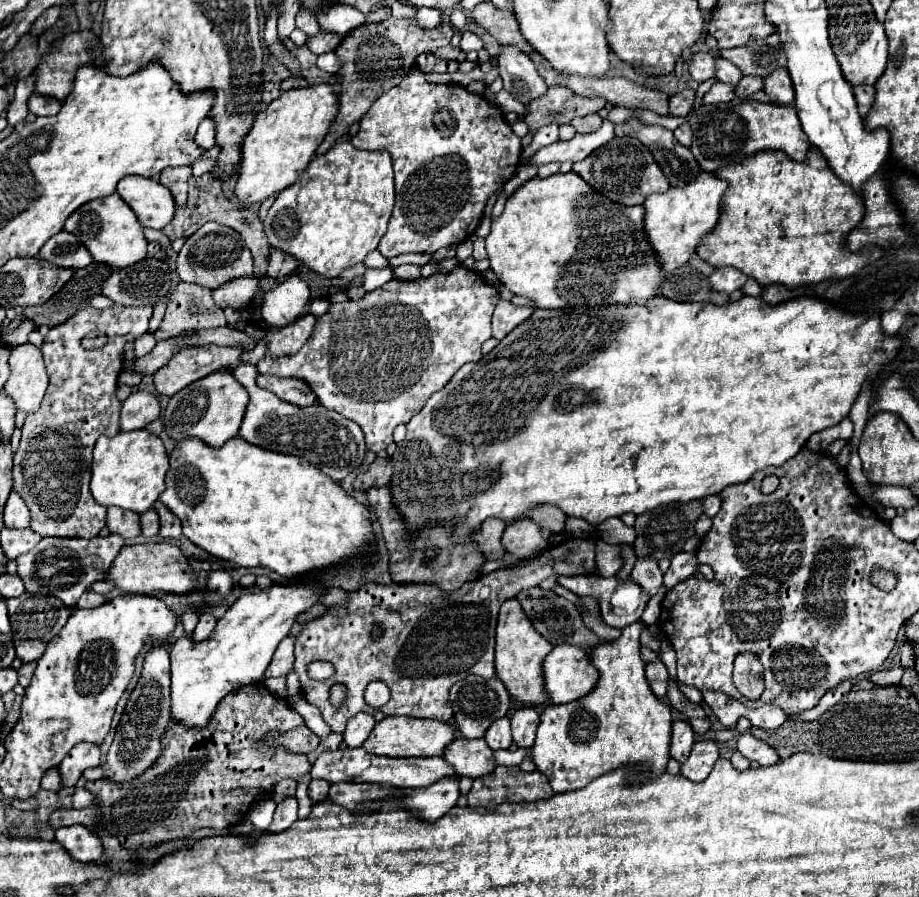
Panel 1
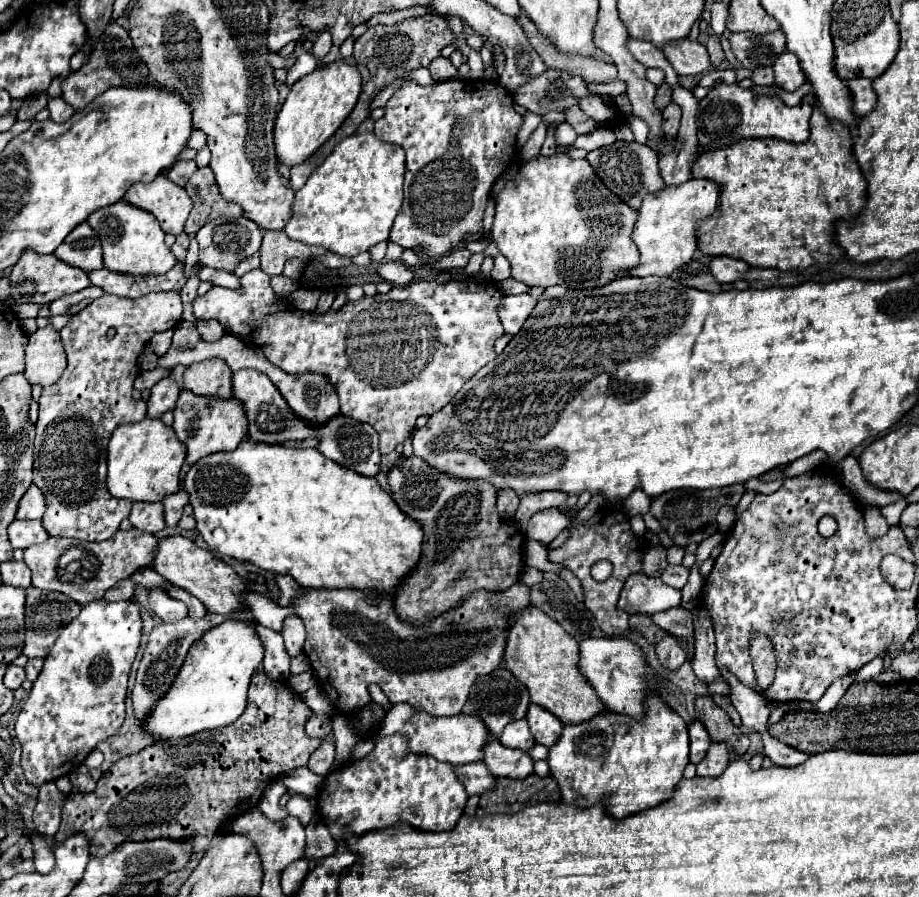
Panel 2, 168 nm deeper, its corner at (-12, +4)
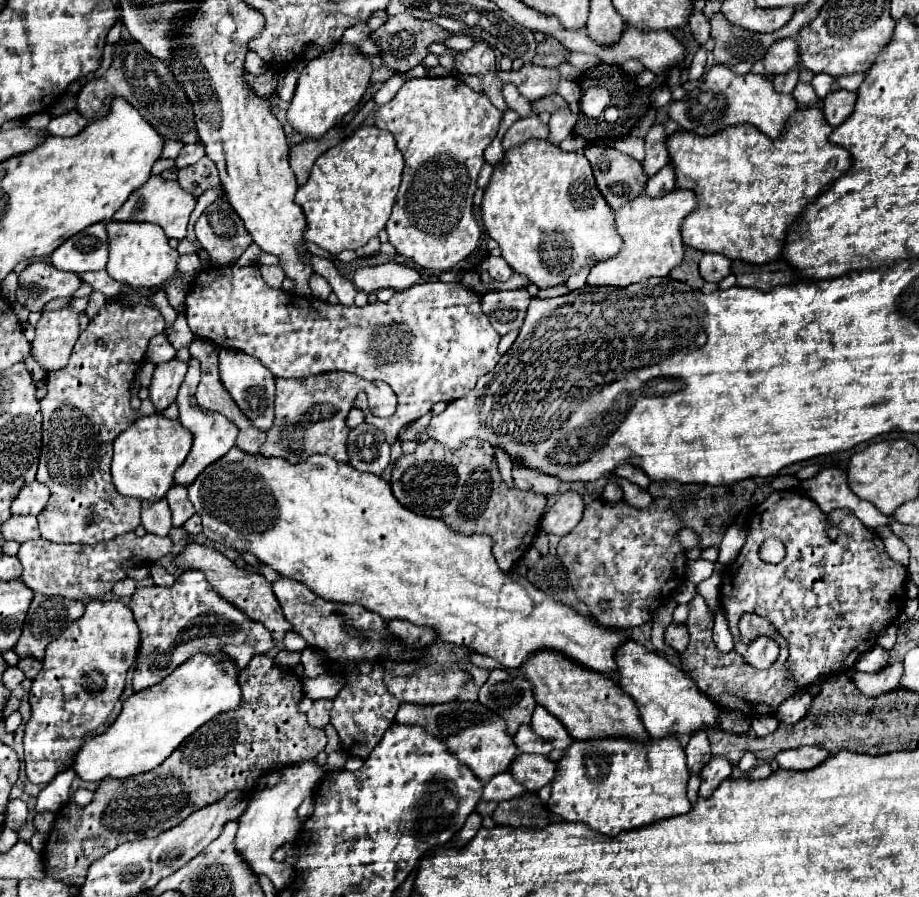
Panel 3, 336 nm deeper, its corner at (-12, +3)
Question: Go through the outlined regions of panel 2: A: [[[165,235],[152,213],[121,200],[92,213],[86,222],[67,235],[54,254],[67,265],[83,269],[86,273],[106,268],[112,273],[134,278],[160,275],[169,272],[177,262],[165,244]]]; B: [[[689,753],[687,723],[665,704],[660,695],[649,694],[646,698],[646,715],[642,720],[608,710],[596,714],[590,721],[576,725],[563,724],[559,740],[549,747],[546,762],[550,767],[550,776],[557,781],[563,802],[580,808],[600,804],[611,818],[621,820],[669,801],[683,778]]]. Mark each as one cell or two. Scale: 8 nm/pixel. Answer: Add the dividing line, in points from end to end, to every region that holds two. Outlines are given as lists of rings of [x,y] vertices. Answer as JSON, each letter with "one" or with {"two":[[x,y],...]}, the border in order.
{"A":{"two":[[86,221],[96,232],[100,240],[104,267]]},"B":"one"}

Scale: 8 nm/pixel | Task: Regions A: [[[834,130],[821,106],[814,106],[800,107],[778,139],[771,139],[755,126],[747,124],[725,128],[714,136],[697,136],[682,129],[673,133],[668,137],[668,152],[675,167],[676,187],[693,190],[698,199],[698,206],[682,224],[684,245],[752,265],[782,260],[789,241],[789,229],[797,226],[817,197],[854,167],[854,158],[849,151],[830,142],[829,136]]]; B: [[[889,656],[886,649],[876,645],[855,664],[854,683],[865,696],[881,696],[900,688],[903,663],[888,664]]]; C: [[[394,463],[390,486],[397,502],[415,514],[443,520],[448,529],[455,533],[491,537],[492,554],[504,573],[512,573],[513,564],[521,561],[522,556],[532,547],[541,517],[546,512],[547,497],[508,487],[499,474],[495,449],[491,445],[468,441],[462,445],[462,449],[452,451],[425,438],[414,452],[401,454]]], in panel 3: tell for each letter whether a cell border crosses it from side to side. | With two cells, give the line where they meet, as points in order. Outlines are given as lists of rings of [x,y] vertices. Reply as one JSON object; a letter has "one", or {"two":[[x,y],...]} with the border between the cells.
{"A":"one","B":{"two":[[888,664],[870,672],[856,671]]},"C":"one"}

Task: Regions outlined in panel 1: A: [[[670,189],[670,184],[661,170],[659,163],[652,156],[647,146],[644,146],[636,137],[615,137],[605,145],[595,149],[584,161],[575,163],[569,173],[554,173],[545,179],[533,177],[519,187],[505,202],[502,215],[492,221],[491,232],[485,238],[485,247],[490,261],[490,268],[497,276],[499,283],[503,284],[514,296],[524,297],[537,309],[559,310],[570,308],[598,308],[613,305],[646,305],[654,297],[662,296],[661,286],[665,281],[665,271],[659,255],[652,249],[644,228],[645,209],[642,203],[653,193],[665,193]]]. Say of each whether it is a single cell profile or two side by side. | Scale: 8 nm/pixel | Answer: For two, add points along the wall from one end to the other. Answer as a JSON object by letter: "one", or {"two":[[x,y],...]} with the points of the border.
{"A":{"two":[[572,171],[576,172],[593,189],[614,202],[626,205],[641,204]]}}

